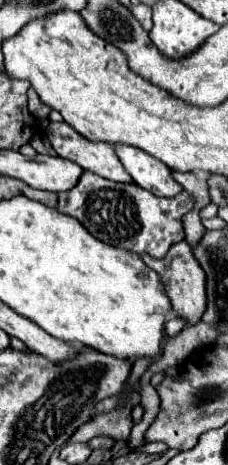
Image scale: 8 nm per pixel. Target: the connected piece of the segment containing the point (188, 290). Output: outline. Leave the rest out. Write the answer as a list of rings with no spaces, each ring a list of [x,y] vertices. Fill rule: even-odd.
[[[182,240],[182,242],[174,244],[164,258],[152,258],[152,256],[140,256],[140,258],[144,260],[146,266],[150,266],[152,270],[156,270],[162,276],[164,284],[168,286],[166,292],[172,300],[172,310],[180,318],[184,318],[188,324],[196,324],[206,310],[206,276],[198,264],[198,260],[194,258],[188,242]]]

